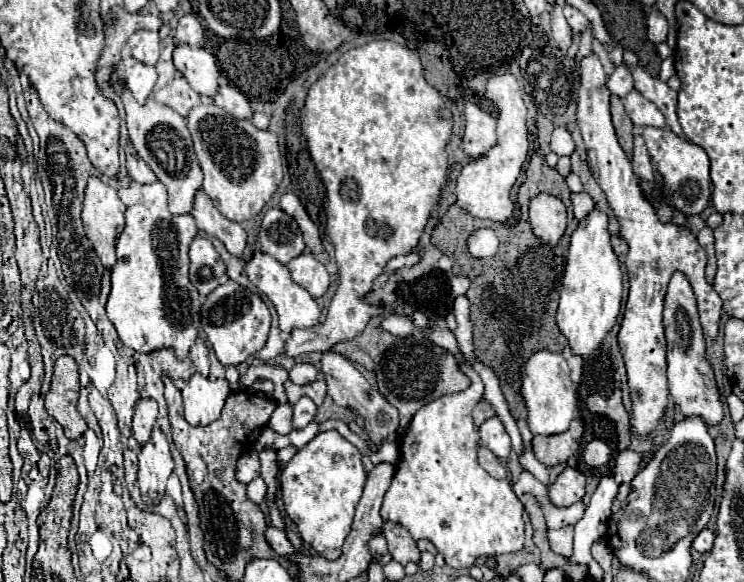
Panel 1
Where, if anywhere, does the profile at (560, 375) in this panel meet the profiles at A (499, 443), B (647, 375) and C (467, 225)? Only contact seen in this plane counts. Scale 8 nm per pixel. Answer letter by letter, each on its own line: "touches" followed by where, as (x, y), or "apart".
A: apart
B: apart
C: touches (522, 372)

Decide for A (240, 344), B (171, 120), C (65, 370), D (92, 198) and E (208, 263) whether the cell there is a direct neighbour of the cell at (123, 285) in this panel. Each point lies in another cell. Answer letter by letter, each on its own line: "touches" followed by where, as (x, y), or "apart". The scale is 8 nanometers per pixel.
A: touches (200, 319)
B: touches (167, 200)
C: apart
D: touches (116, 238)
E: touches (188, 268)

